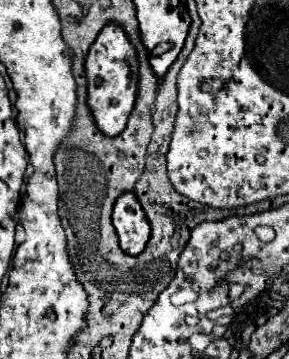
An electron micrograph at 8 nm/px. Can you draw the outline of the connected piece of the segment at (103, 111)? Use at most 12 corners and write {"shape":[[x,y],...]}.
{"shape":[[108,23],[84,61],[88,107],[106,137],[134,109],[136,51]]}

